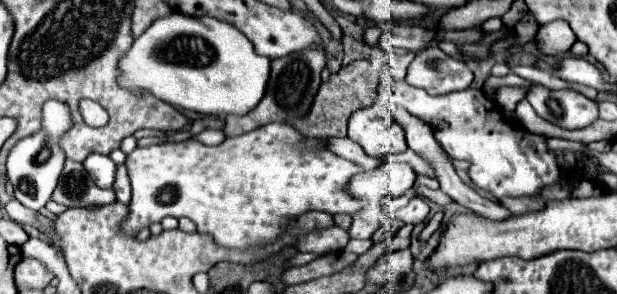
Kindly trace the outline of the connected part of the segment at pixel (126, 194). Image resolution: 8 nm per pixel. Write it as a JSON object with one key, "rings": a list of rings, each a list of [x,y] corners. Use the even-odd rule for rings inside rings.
{"rings":[[[118,166],[114,192],[116,192],[116,198],[118,198],[122,204],[128,204],[128,200],[130,200],[130,182],[128,182],[128,174],[126,174],[126,168],[124,168],[124,166]]]}

